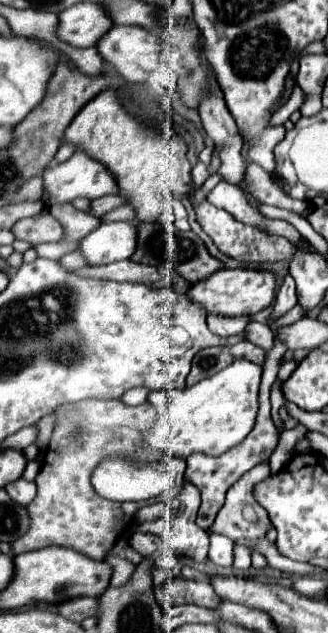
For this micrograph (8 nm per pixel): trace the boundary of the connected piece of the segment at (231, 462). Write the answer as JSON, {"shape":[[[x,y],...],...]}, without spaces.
{"shape":[[[275,341],[273,349],[267,353],[265,359],[265,367],[263,367],[263,377],[261,377],[261,387],[259,387],[259,415],[257,415],[257,423],[251,429],[251,433],[247,435],[247,439],[243,443],[239,443],[237,447],[233,447],[231,451],[219,455],[219,457],[211,457],[209,455],[191,455],[187,459],[187,471],[185,471],[185,481],[193,483],[199,491],[201,491],[201,507],[197,513],[197,525],[199,527],[211,527],[211,523],[215,521],[217,511],[223,507],[225,501],[225,491],[249,469],[253,469],[259,463],[267,463],[271,453],[275,451],[277,443],[279,443],[279,431],[271,419],[271,403],[269,403],[269,389],[277,377],[279,371],[279,359],[285,355],[287,347],[281,341]]]}

